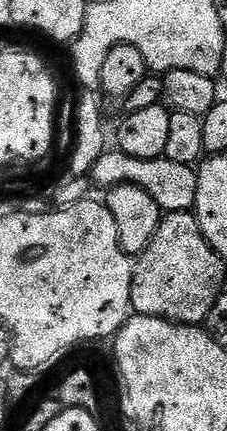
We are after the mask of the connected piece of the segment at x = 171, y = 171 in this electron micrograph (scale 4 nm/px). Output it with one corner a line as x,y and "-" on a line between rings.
107,151
104,155
100,155
100,159
96,159
96,163
88,177
89,180
94,180
102,188
102,191
109,191
118,185
124,184
140,187
144,191
148,191
148,195
152,195
152,199
156,199
156,203
162,209
163,214
188,213
193,210
196,203
195,166
185,165
184,163
172,163
172,159
168,159
165,156
157,157
156,159
132,159
132,155
124,155
117,151

